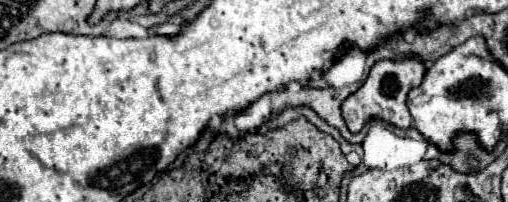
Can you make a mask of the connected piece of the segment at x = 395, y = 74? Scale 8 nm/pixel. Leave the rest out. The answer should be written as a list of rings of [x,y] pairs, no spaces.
[[[406,56],[402,60],[376,62],[370,68],[366,82],[342,102],[342,114],[344,114],[344,120],[348,122],[348,128],[352,132],[358,132],[362,128],[362,122],[368,122],[370,118],[380,118],[398,128],[408,128],[412,124],[412,116],[406,106],[406,96],[414,86],[420,86],[424,72],[426,72],[426,66],[416,56]]]

